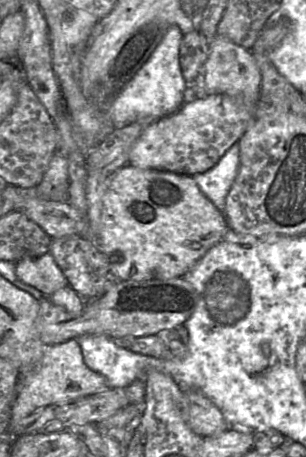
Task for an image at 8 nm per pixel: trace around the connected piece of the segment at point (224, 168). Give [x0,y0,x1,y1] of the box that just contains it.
[191,142,240,213]

